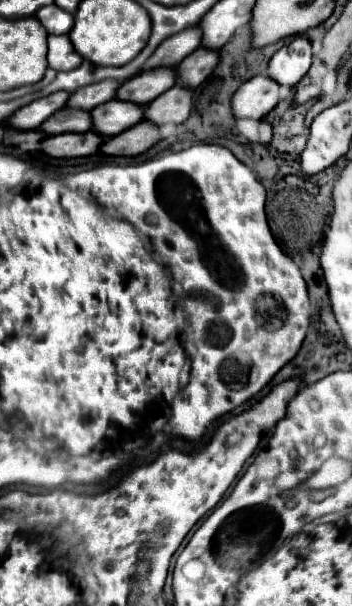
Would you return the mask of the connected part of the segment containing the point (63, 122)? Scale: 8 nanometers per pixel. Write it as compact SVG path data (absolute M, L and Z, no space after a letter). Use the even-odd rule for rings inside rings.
M63 108L41 124L41 130L53 136L63 132L89 132L91 128L93 128L91 112L77 108Z

